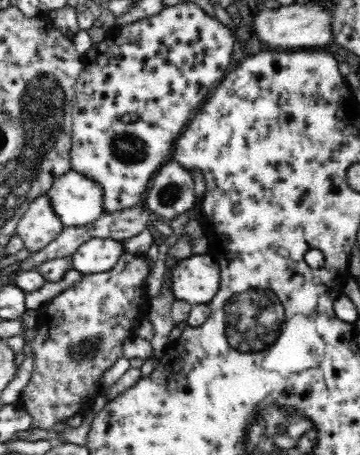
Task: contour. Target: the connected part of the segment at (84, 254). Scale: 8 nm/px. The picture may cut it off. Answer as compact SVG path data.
M92 238L82 244L72 254L75 272L84 275L108 272L114 268L122 254L124 254L124 242L109 238Z

